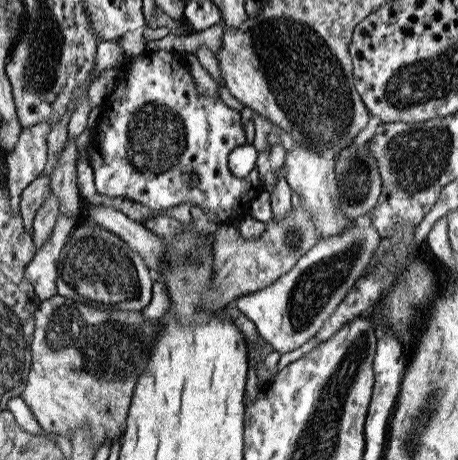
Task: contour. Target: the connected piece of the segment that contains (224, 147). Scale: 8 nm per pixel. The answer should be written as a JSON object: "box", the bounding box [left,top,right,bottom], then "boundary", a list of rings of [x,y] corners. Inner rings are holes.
{"box":[87,46,263,223],"boundary":[[[151,46],[137,54],[121,70],[110,96],[99,106],[101,119],[92,130],[95,137],[93,155],[87,149],[88,161],[93,168],[93,183],[101,195],[122,197],[139,203],[157,213],[169,215],[182,203],[190,203],[209,211],[224,223],[243,220],[245,210],[251,208],[253,199],[263,190],[259,172],[255,169],[243,178],[235,177],[229,170],[229,155],[233,149],[246,145],[245,125],[241,125],[237,110],[229,108],[221,98],[205,98],[197,91],[188,69],[181,65],[169,51]]]}

